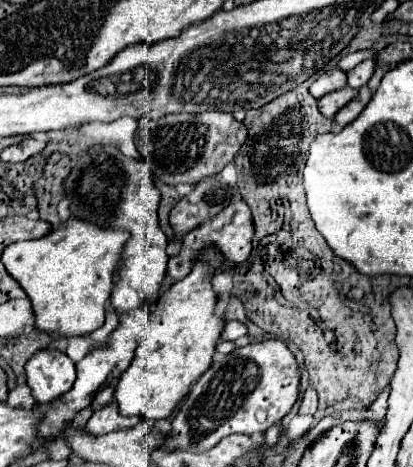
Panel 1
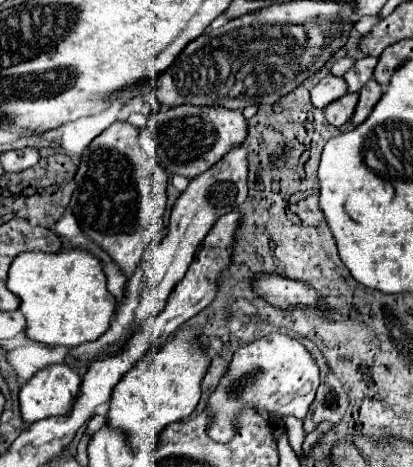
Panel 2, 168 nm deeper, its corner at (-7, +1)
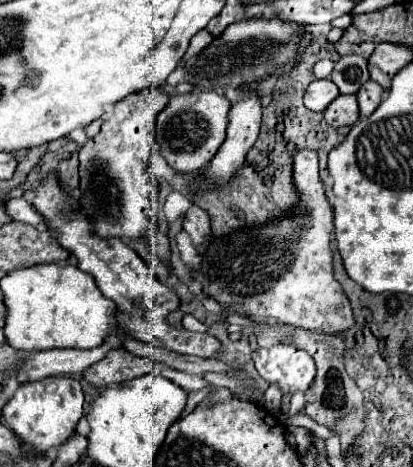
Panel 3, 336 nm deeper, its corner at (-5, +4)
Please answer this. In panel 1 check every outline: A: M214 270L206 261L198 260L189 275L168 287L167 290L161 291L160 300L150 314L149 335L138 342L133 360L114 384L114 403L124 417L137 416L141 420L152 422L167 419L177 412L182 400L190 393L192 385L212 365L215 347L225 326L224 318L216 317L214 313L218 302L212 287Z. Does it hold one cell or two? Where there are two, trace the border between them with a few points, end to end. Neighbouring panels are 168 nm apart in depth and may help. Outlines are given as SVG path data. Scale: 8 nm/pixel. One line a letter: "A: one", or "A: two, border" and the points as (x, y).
A: one

